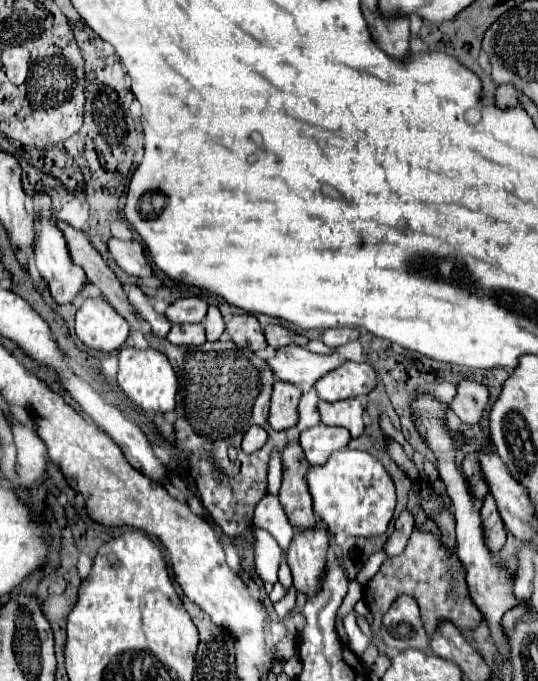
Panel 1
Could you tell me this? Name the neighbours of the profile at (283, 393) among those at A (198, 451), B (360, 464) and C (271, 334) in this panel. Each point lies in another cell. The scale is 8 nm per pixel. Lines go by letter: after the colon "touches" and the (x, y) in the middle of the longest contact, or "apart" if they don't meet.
A: touches (268, 409)
B: apart
C: apart

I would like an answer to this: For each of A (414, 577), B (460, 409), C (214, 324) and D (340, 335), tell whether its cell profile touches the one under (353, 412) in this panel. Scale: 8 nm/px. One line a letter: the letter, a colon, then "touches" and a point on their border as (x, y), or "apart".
A: apart
B: apart
C: apart
D: apart

